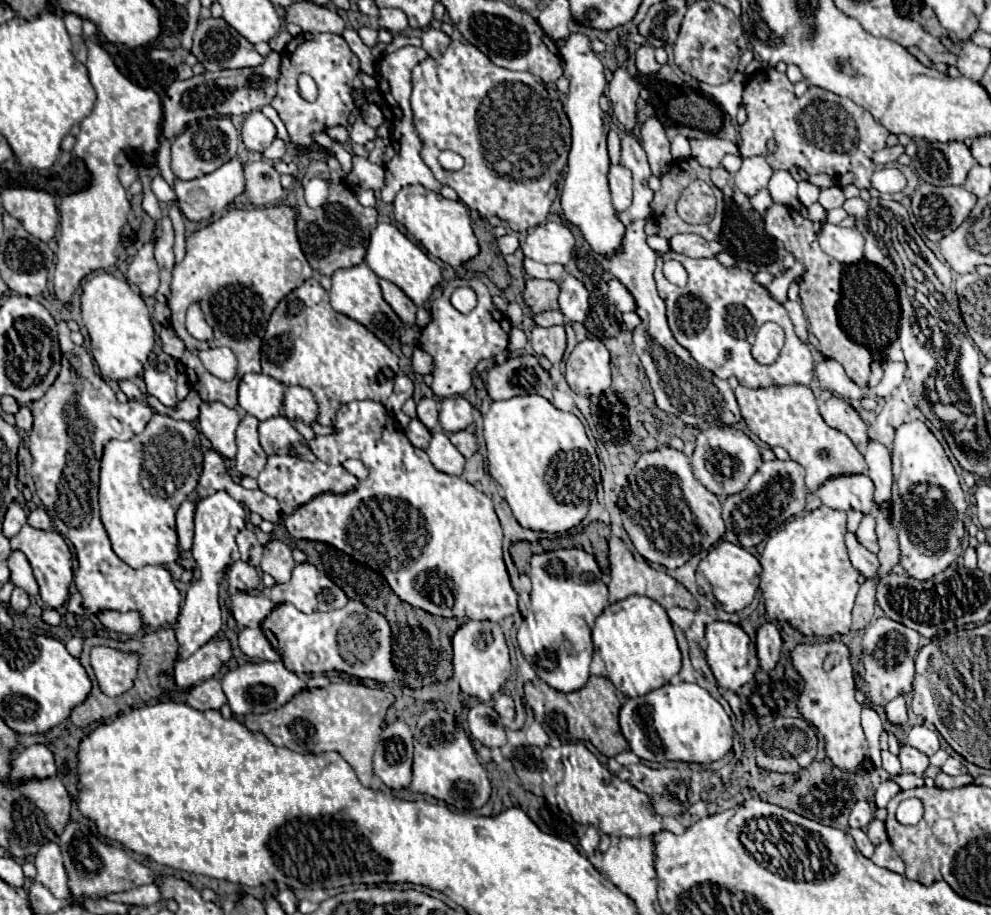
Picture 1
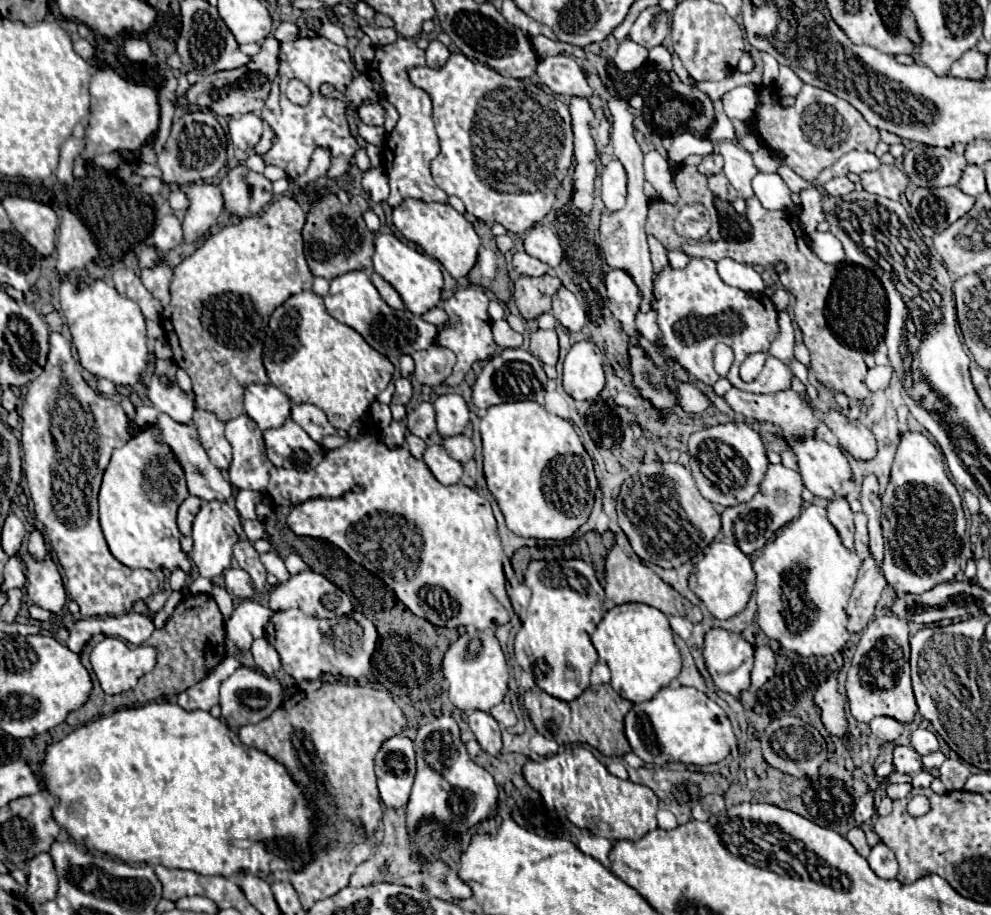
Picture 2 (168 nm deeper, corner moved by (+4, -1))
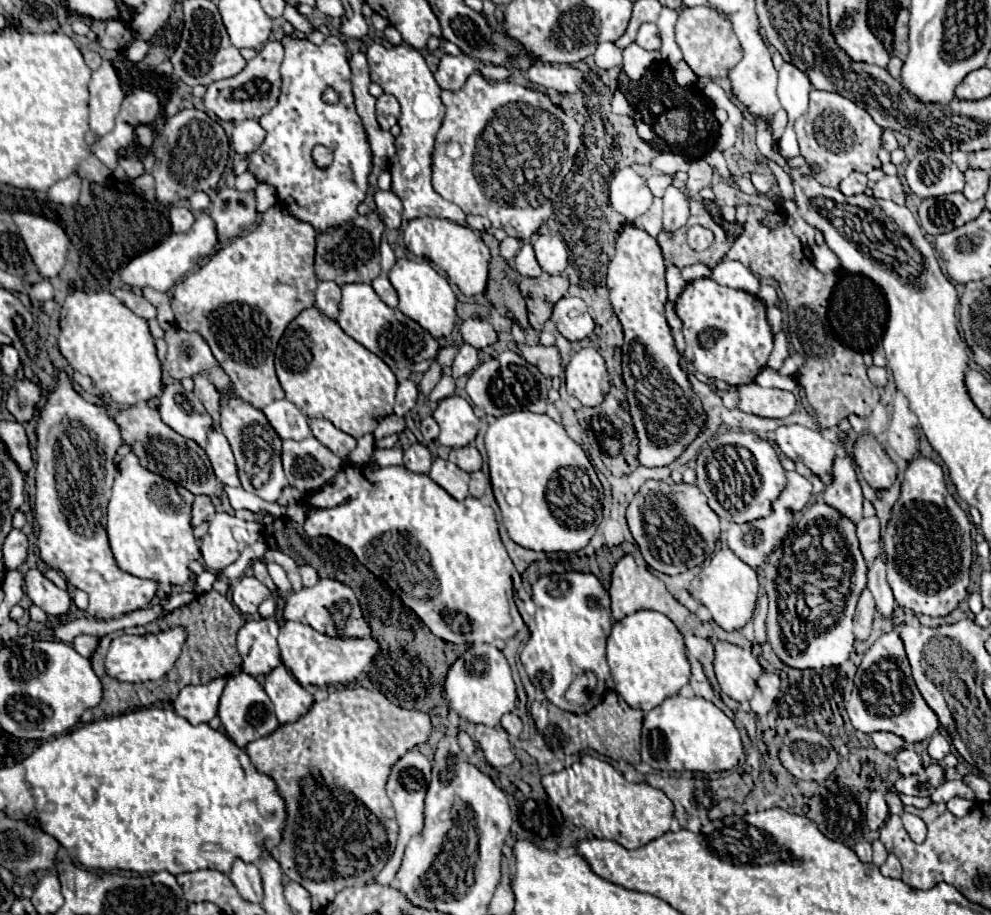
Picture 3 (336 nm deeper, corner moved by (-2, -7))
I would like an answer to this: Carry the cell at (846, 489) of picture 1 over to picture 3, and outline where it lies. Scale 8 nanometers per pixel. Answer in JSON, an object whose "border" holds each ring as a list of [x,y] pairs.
{"border":[[[780,425],[776,431],[776,445],[792,461],[806,463],[814,475],[826,485],[830,483],[830,467],[836,455],[836,443],[822,437],[820,431],[812,431],[802,425]]]}

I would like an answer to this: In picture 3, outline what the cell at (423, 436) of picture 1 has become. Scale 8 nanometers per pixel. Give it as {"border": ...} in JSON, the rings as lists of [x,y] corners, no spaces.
{"border":[[[414,443],[404,451],[402,467],[406,467],[408,471],[420,473],[420,475],[428,475],[430,465],[432,465],[432,457],[430,457],[430,453],[428,453],[428,449],[424,445]]]}

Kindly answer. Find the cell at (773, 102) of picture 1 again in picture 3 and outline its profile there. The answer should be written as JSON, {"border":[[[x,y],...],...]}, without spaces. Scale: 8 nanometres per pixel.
{"border":[[[810,91],[810,107],[796,121],[794,131],[798,135],[800,153],[810,159],[810,163],[820,165],[818,181],[828,187],[838,187],[852,171],[868,173],[870,159],[878,159],[876,153],[882,147],[882,127],[878,127],[876,121],[854,101],[830,91]]]}

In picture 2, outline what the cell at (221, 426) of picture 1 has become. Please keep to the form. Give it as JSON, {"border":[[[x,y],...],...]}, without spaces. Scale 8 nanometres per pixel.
{"border":[[[196,409],[194,411],[194,425],[198,435],[202,437],[202,445],[210,457],[210,461],[220,469],[226,471],[232,461],[232,447],[224,437],[224,421],[220,421],[214,413]]]}

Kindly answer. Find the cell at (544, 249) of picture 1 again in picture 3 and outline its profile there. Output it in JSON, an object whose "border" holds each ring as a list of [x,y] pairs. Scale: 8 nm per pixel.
{"border":[[[538,235],[532,241],[532,247],[536,251],[536,259],[540,267],[548,275],[560,275],[568,265],[568,247],[562,243],[560,237],[554,235]]]}

